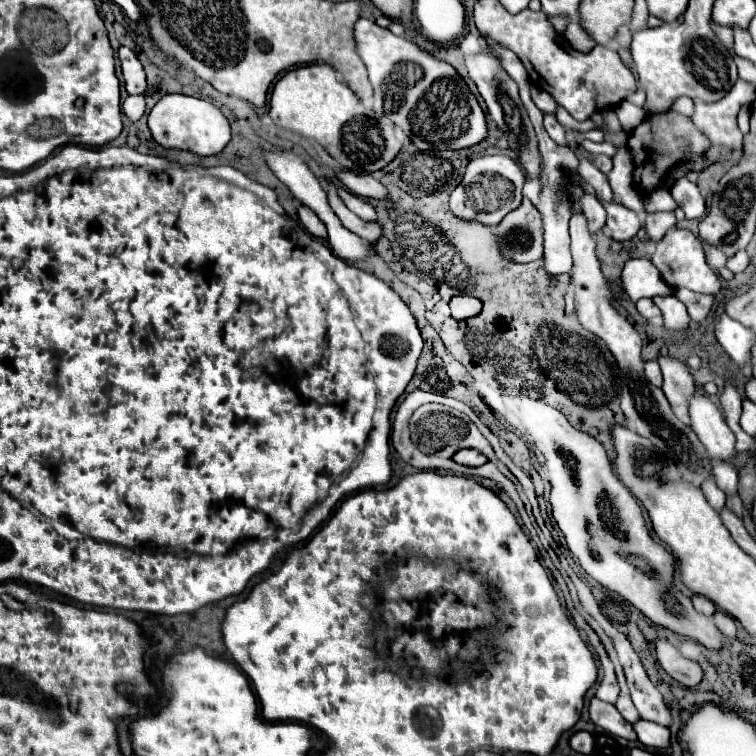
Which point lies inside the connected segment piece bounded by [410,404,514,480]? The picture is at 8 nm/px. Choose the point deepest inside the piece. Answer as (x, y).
(435, 430)

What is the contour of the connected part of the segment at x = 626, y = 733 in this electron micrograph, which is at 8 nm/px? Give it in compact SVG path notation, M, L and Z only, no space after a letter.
M596 696L590 700L590 720L604 728L606 732L612 732L616 736L622 736L626 740L636 740L636 734L632 730L632 724L626 724L626 720L622 720L622 716L618 716L616 706L606 704L602 700L598 700Z

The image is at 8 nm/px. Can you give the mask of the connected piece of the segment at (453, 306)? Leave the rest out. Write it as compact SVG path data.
M454 296L450 300L450 310L452 310L454 320L468 320L468 318L480 314L482 302L472 296Z

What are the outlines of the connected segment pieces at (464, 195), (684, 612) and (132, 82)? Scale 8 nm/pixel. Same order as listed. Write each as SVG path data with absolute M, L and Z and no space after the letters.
M482 156L474 158L464 174L464 180L450 194L450 210L464 220L478 220L496 226L500 220L516 210L522 202L522 188L526 182L524 168L510 156Z
M504 388L504 406L526 428L526 432L538 444L538 448L542 448L542 454L546 458L546 466L550 472L550 482L552 482L552 494L550 494L552 512L554 512L554 518L556 518L560 530L564 532L568 548L580 560L582 568L598 584L602 584L604 588L608 588L608 590L620 594L624 600L628 600L634 608L638 608L654 624L664 626L676 634L688 636L696 642L704 644L710 650L720 650L724 646L726 636L714 626L712 618L706 618L700 612L696 612L692 606L692 600L674 588L672 576L674 576L676 560L662 544L658 544L650 538L644 516L642 516L642 508L638 506L638 502L630 494L630 490L616 476L616 472L606 456L604 446L598 440L594 440L592 436L576 430L560 410L546 404L544 400L534 400L530 396L526 396L520 388Z
M122 46L120 52L118 52L118 58L120 58L122 76L124 76L128 94L144 94L144 90L146 90L146 74L144 74L144 68L142 68L140 60L136 58L136 54L130 48Z

